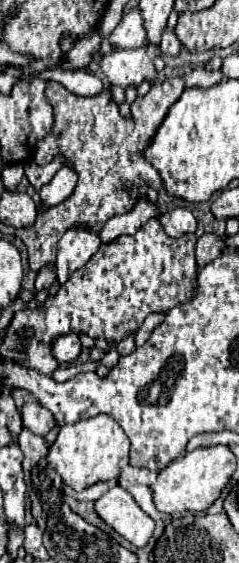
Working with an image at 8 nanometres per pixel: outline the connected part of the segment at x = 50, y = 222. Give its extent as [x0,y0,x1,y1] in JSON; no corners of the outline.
[16,67,222,271]

